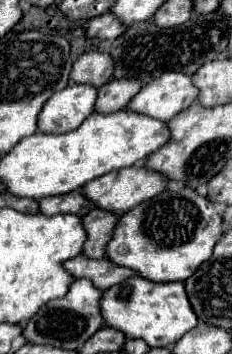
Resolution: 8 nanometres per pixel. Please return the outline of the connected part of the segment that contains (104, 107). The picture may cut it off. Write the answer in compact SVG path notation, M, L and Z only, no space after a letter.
M111 80L105 86L99 88L97 100L95 100L95 112L99 114L111 114L117 110L123 110L127 102L141 90L139 82L129 82L129 80Z

